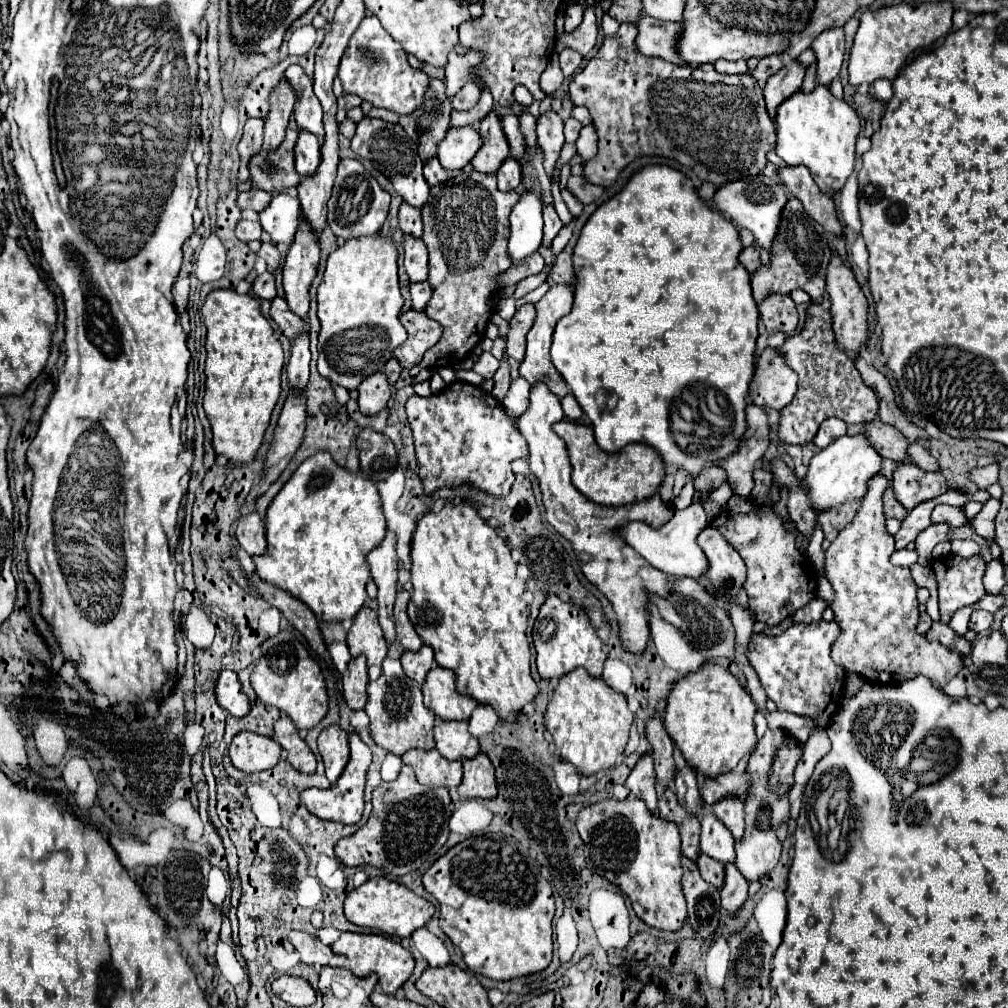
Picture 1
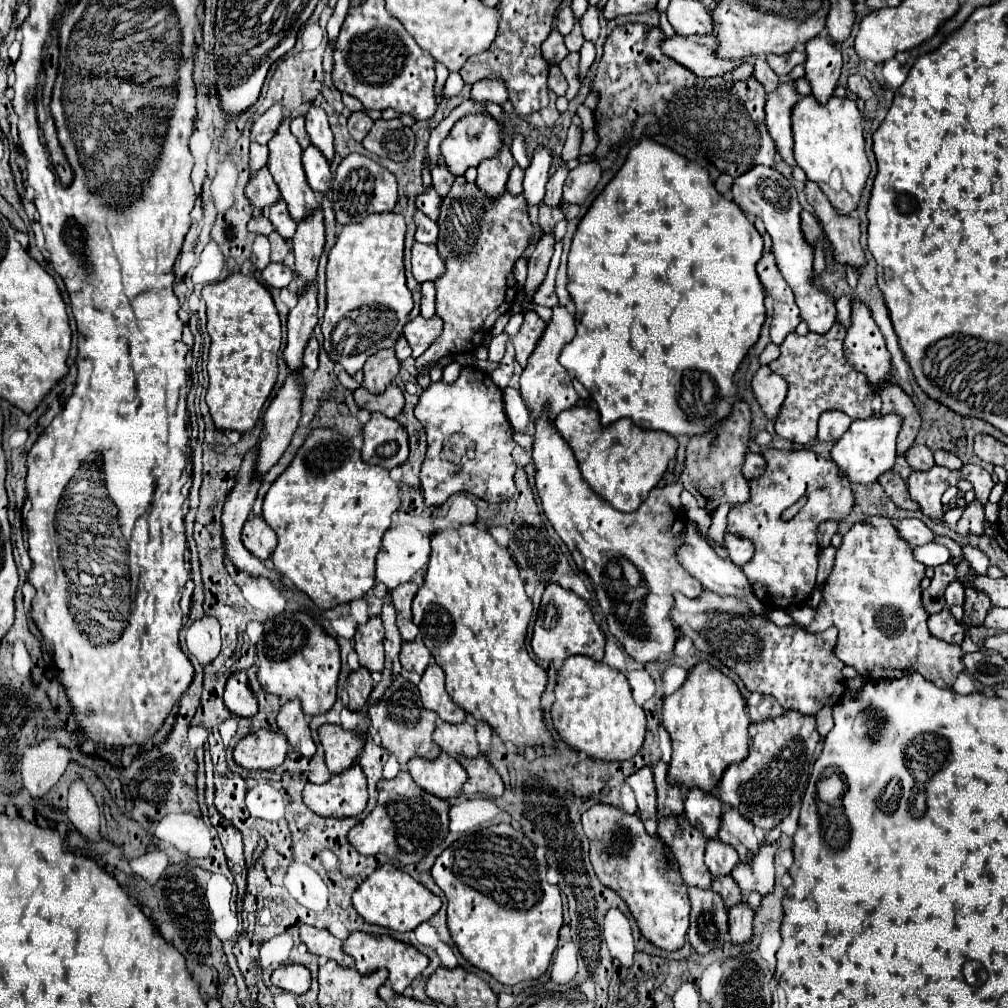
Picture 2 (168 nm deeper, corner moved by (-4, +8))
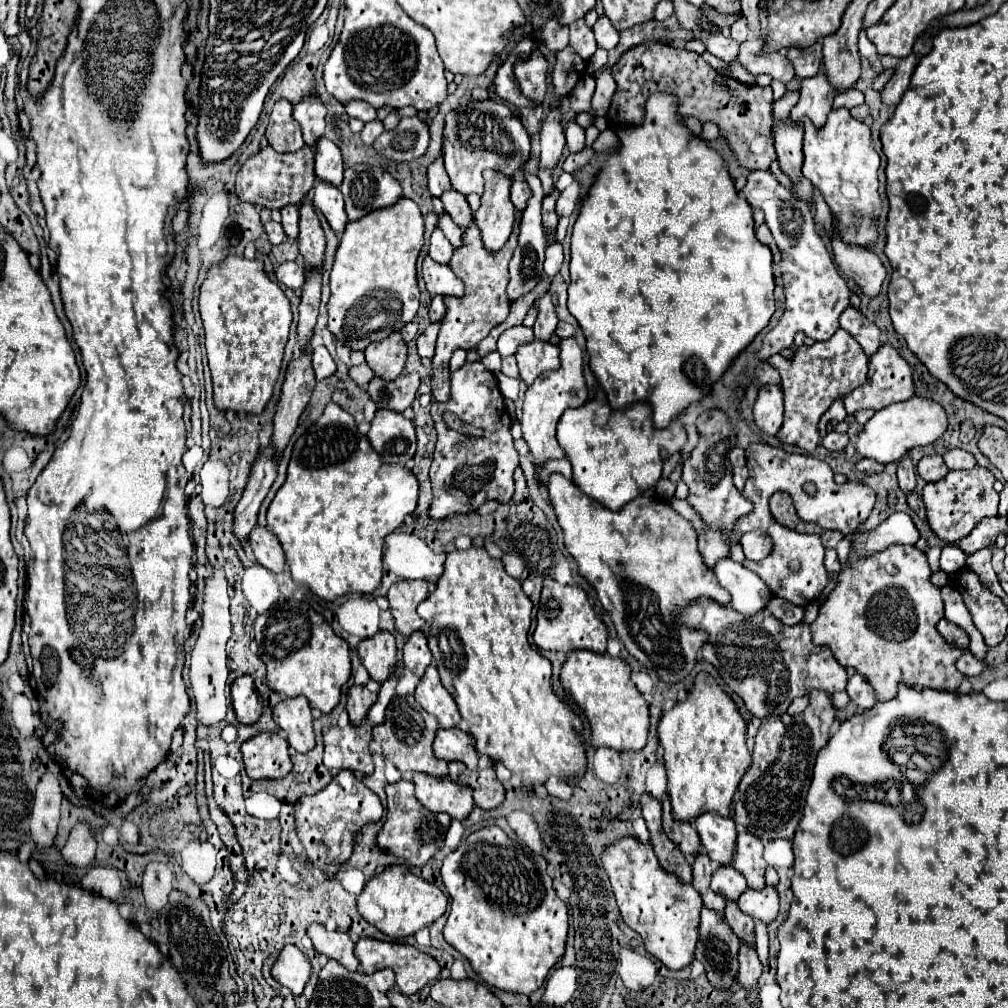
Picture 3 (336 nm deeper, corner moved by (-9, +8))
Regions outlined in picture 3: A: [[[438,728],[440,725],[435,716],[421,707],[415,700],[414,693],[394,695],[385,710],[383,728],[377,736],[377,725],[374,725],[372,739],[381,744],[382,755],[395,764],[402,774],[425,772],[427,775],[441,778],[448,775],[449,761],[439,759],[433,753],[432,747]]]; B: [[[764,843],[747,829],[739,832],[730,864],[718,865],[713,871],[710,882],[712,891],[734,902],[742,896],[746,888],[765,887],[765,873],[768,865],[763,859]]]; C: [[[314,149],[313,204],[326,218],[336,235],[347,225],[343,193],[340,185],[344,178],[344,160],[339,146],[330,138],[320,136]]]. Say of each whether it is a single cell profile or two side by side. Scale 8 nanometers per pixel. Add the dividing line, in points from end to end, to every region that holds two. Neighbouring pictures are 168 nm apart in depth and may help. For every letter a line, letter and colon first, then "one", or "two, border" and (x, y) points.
A: one
B: two, border (729, 864), (743, 876), (748, 887)
C: two, border (315, 177), (318, 176), (324, 181), (339, 187)

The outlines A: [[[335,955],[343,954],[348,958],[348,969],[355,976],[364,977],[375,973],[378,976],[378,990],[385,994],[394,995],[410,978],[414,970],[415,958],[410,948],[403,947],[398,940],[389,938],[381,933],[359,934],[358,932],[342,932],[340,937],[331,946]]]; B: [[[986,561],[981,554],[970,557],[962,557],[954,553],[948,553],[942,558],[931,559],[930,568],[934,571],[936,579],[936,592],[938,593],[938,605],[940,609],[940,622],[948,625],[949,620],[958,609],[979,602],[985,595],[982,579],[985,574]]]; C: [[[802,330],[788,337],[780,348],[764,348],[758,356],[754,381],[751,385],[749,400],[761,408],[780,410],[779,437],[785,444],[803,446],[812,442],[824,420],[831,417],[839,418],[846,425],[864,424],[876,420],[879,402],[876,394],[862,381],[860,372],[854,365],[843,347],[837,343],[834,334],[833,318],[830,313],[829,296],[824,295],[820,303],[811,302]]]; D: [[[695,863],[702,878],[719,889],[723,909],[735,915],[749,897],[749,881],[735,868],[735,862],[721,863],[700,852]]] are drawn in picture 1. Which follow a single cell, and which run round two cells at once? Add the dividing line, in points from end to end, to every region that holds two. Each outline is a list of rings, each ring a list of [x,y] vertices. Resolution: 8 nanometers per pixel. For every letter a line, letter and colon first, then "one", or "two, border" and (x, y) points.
A: one
B: one
C: two, border (779, 348), (785, 361), (794, 370), (798, 378), (796, 390), (791, 401), (781, 411)
D: two, border (725, 863), (723, 866), (724, 877), (721, 889)

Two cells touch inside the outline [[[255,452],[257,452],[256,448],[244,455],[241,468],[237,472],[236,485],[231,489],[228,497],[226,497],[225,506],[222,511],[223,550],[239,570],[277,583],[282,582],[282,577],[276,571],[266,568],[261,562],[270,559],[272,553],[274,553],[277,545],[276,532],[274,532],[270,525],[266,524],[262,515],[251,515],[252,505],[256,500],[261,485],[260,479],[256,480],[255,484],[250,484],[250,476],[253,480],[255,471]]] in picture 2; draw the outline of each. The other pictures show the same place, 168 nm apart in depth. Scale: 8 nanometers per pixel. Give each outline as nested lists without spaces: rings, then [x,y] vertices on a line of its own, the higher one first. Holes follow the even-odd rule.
[[[256,448],[252,451],[248,451],[246,455],[244,455],[241,468],[239,472],[237,472],[236,485],[231,489],[228,497],[226,497],[225,506],[222,511],[223,550],[231,562],[234,563],[234,566],[239,570],[243,570],[255,577],[267,578],[267,580],[277,583],[282,582],[282,577],[278,575],[276,571],[266,568],[261,561],[255,559],[254,555],[251,555],[250,552],[246,551],[241,537],[244,524],[251,515],[252,505],[256,500],[261,485],[260,479],[256,480],[255,484],[250,484],[250,476],[253,480],[253,474],[255,471],[255,452],[257,452]]]
[[[250,515],[242,530],[242,542],[246,551],[259,561],[268,560],[276,549],[276,532],[261,516]]]

